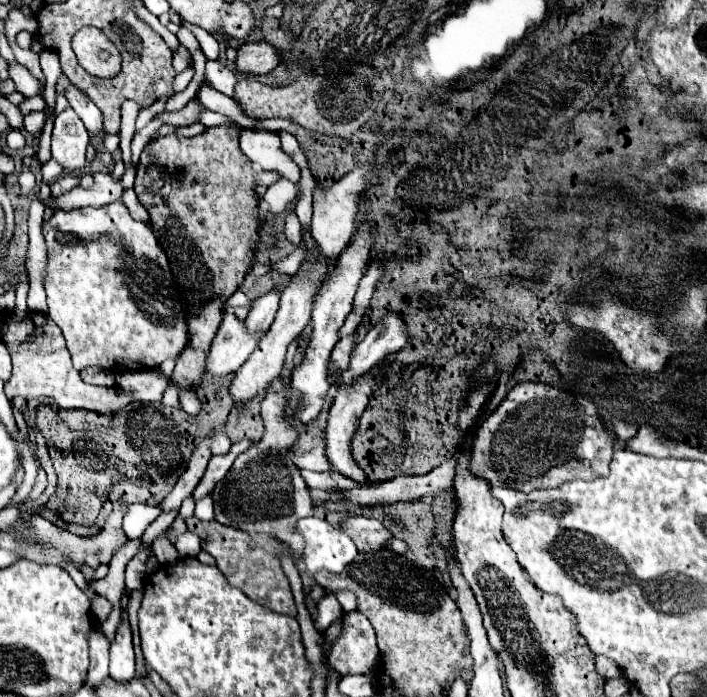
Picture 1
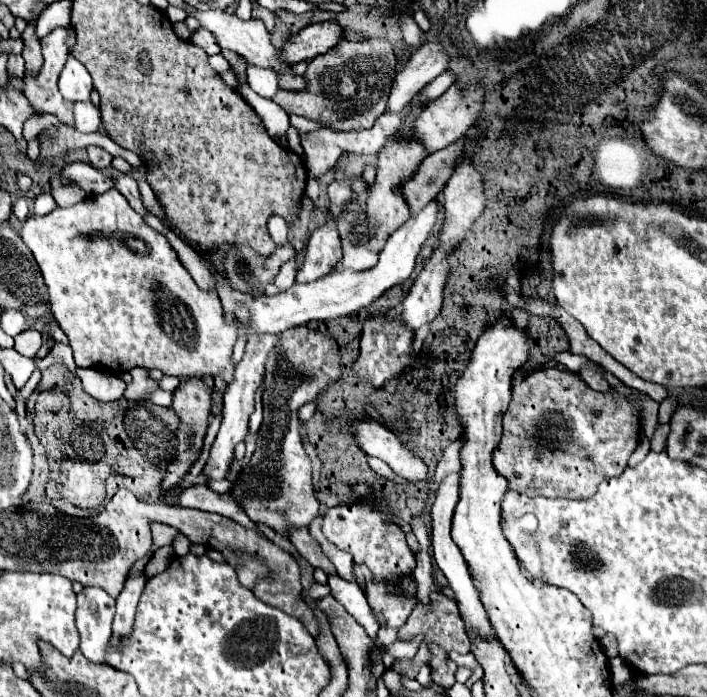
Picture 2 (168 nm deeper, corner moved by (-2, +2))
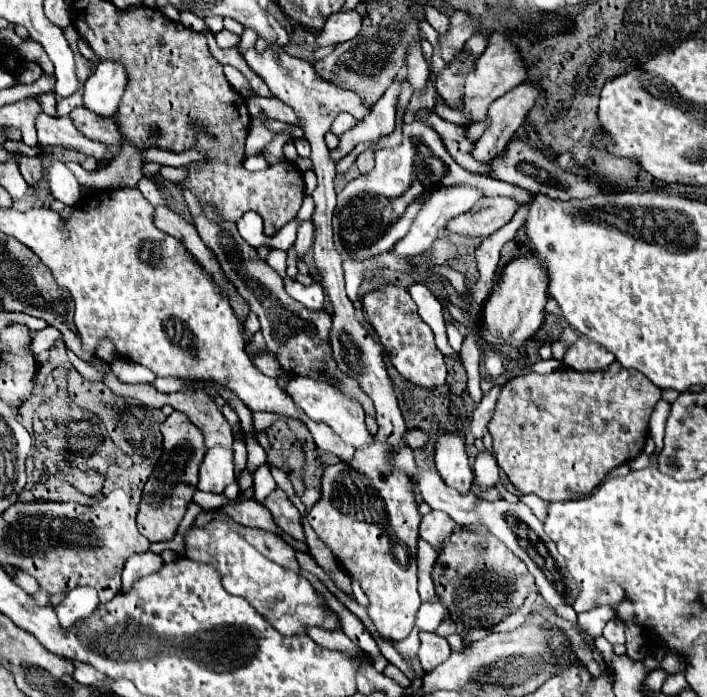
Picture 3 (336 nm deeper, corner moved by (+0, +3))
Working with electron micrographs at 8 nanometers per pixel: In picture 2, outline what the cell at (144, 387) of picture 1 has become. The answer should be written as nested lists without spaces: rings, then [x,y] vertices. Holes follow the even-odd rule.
[[[136,367],[130,371],[132,381],[126,387],[124,397],[132,401],[152,401],[154,405],[170,407],[172,405],[172,393],[164,391],[156,379],[148,375],[148,369]]]

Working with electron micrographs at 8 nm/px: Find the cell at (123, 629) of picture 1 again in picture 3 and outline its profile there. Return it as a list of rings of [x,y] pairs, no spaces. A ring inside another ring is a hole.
[[[150,550],[130,556],[126,560],[126,566],[124,566],[124,572],[122,572],[122,590],[126,592],[132,586],[134,580],[156,572],[158,568],[162,568],[162,564],[164,564],[164,560],[160,558],[160,554],[154,554]]]

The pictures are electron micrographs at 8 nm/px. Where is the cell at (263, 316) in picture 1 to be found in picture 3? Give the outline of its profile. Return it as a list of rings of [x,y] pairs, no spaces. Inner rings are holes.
[[[302,220],[298,222],[298,238],[296,238],[296,250],[298,250],[298,258],[302,258],[308,248],[312,246],[312,240],[314,240],[314,224],[312,220]]]

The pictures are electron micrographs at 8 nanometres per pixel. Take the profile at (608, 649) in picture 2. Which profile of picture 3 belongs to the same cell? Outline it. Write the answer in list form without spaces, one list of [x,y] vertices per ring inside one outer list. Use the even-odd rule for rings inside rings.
[[[614,618],[610,620],[603,629],[603,636],[612,644],[624,644],[625,643],[625,624],[624,622]]]

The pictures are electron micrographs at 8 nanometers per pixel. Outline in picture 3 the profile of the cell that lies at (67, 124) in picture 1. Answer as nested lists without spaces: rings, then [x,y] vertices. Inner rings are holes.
[[[104,60],[98,64],[92,78],[84,84],[84,108],[98,116],[114,116],[124,88],[128,84],[128,72],[124,64]]]

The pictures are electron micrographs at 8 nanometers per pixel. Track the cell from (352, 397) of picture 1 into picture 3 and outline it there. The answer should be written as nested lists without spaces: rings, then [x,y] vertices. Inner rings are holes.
[[[384,284],[378,290],[366,292],[362,302],[364,302],[364,320],[372,326],[372,330],[376,330],[380,344],[392,350],[390,358],[394,368],[416,386],[422,388],[442,386],[446,382],[444,356],[434,344],[434,334],[430,326],[418,316],[416,304],[412,302],[408,290],[402,286]]]

